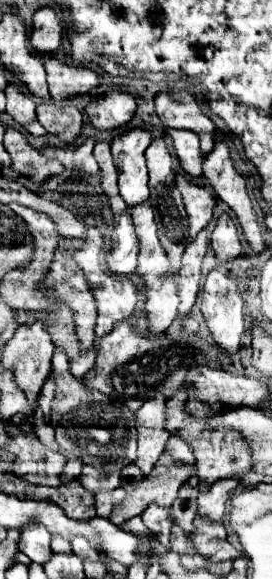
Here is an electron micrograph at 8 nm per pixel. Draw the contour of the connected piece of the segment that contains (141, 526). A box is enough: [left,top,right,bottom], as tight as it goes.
[121,517,151,537]

